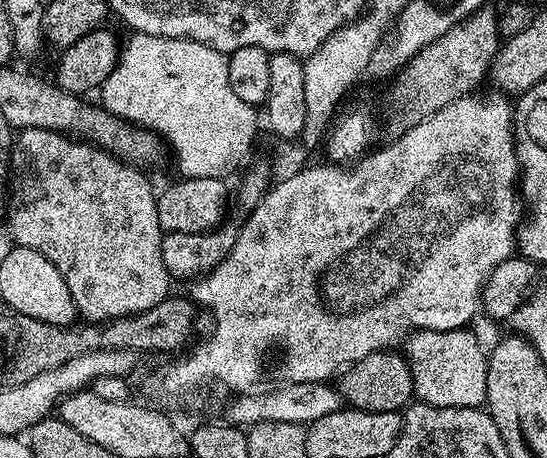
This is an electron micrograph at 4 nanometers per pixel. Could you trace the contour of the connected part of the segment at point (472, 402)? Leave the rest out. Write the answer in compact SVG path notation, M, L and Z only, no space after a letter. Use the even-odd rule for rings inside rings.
M473 329L415 330L404 343L404 357L412 368L414 398L440 408L478 408L488 392L488 354Z

